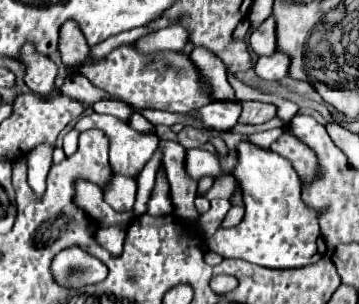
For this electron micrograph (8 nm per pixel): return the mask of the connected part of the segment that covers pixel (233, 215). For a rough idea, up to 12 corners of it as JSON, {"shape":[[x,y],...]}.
{"shape":[[231,206],[223,228],[237,226],[243,220],[243,206]]}

